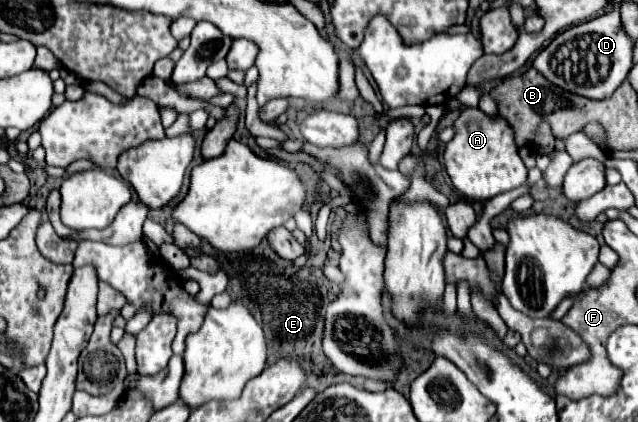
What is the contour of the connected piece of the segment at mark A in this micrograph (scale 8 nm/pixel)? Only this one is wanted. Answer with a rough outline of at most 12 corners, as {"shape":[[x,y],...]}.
{"shape":[[465,108],[445,148],[453,186],[491,200],[527,182],[513,130]]}

